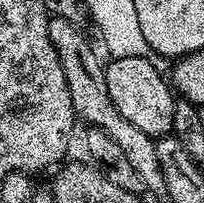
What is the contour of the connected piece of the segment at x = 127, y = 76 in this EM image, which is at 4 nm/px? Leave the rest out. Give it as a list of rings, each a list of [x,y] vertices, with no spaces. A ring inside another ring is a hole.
[[[149,57],[112,59],[104,68],[106,90],[110,93],[110,101],[114,101],[114,109],[118,109],[130,125],[142,129],[147,135],[163,137],[171,132],[178,99],[165,72],[163,75],[152,62]]]

